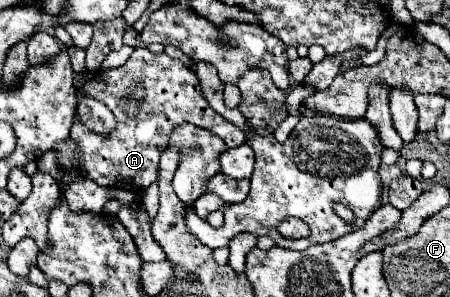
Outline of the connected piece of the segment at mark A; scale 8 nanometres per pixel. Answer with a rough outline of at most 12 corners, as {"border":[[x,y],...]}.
{"border":[[136,48],[80,88],[116,118],[70,136],[98,186],[156,182],[172,130],[194,124],[228,148],[246,134],[200,96],[192,70]]}

